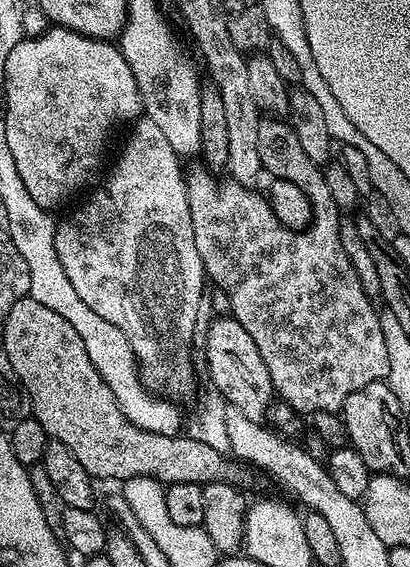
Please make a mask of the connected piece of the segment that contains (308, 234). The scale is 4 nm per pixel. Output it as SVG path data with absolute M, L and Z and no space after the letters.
M262 119L259 123L259 155L263 159L263 167L275 179L287 179L295 183L295 187L303 190L303 195L313 208L313 221L309 228L301 233L291 231L279 223L275 217L275 211L269 206L268 196L262 195L256 189L245 189L240 183L232 179L216 181L214 174L208 168L188 170L185 173L185 190L187 191L187 207L191 207L191 227L195 231L195 251L199 251L199 259L203 259L205 276L216 288L222 289L231 299L231 316L239 323L243 323L247 335L255 339L255 347L259 347L259 355L263 355L263 363L267 363L267 371L271 371L271 383L273 392L286 405L293 409L295 414L312 415L315 412L325 411L337 413L344 410L347 399L359 391L359 387L367 387L367 383L385 381L388 375L388 353L384 342L383 330L380 326L380 312L374 302L363 291L359 283L359 275L355 275L355 267L351 267L351 259L347 259L347 251L343 251L343 243L339 239L339 219L343 216L342 210L338 209L335 198L327 187L324 168L311 163L310 157L299 147L299 135L295 135L292 124L285 119Z

